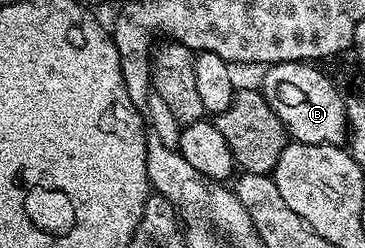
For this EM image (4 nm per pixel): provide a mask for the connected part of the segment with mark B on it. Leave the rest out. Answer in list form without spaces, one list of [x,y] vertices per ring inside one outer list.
[[[283,62],[270,64],[264,69],[265,77],[259,90],[265,95],[267,106],[275,110],[279,122],[283,122],[286,133],[298,144],[344,145],[349,131],[345,113],[346,97],[333,85],[329,76],[320,72],[313,62]]]

